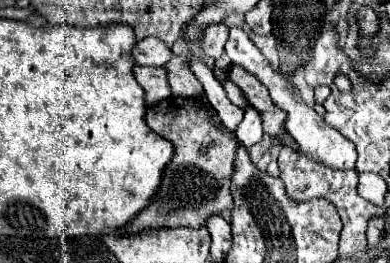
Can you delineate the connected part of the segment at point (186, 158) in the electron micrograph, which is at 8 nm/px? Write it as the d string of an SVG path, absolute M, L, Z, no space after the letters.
M170 96L146 112L146 122L150 130L170 140L176 148L172 162L166 166L162 176L162 186L154 202L142 210L122 234L140 232L146 228L178 228L190 226L198 228L212 214L232 206L232 174L234 174L234 154L238 150L238 140L218 118L214 110L202 110L194 98Z

